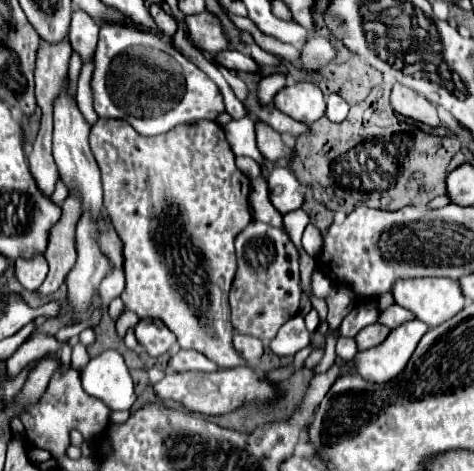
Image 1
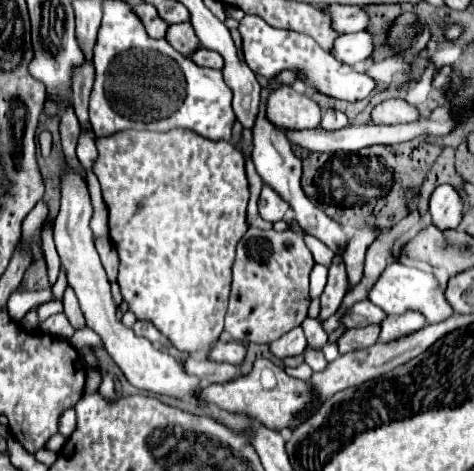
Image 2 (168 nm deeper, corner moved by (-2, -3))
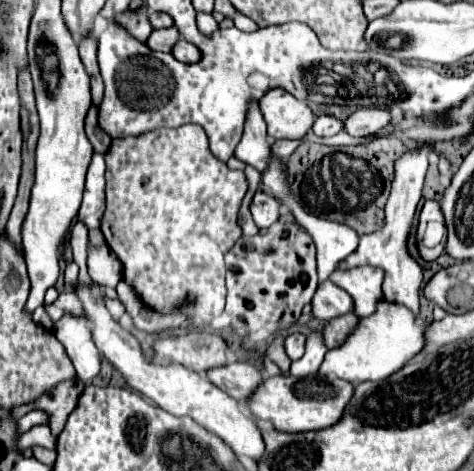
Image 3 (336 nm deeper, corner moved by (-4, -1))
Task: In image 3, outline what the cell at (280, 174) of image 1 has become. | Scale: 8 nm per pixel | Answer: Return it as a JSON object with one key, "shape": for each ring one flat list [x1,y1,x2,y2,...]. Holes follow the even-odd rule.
{"shape":[[256,192,254,198,252,198,252,204,250,204,250,212,252,212,256,226,260,230,266,230,280,216,280,202,266,192]]}

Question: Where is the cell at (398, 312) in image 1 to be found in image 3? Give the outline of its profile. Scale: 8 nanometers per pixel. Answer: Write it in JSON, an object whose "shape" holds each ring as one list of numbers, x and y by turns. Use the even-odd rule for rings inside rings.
{"shape":[[330,280,318,284,318,290,312,298,312,316,314,318,328,322,336,316,352,312,352,308,354,308,354,302,342,288,334,286]]}

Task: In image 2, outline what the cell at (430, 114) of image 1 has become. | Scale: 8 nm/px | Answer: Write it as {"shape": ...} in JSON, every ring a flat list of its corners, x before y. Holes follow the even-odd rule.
{"shape":[[390,98,378,104,372,110,372,122,374,124,406,124,412,120,418,120,420,112,416,106,408,104,402,98]]}

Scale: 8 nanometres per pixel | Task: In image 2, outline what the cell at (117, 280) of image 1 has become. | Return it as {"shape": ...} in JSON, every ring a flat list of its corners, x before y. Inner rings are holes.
{"shape":[[96,238,96,250,98,250,100,260,102,260,102,266,104,266,106,274,108,274,108,280,110,282,116,282,120,260,118,260,118,254,116,254,112,242,108,238]]}

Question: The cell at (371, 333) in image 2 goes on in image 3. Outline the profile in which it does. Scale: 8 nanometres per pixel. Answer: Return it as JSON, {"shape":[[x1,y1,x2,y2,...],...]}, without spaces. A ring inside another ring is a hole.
{"shape":[[352,312,350,314,342,314,342,316,326,322,324,328,322,328,322,336,324,336,326,348,340,346,356,324,358,324,358,318]]}

